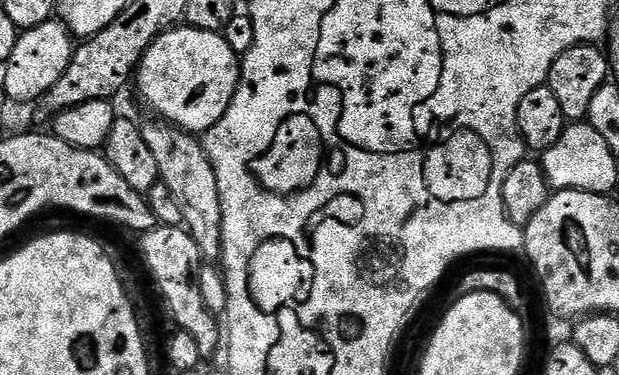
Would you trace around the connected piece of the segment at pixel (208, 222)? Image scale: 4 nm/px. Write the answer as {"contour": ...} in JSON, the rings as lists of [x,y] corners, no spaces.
{"contour":[[[157,124],[142,126],[144,140],[148,149],[154,153],[158,176],[180,203],[182,226],[196,240],[203,259],[218,260],[222,257],[222,213],[220,212],[220,188],[216,172],[210,158],[206,155],[205,145],[195,135],[187,134],[176,126]]]}

